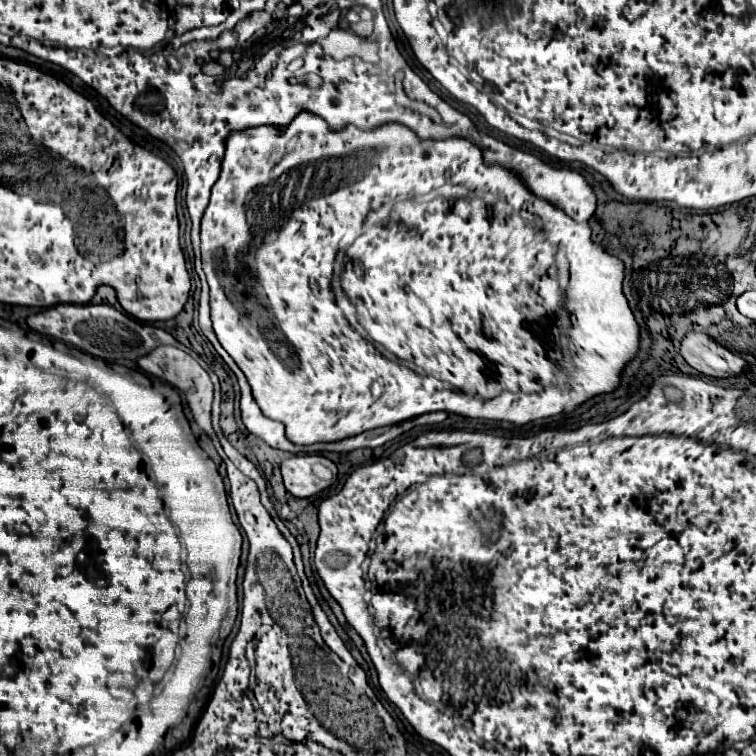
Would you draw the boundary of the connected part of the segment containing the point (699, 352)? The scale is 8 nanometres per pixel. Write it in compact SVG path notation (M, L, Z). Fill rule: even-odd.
M692 331L682 339L680 353L690 367L710 377L736 377L750 369L738 351L720 345L710 333Z

